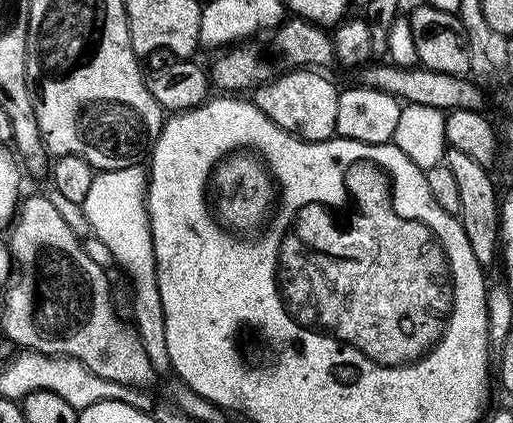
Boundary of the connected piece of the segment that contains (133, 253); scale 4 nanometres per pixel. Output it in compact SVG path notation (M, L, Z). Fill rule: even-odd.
M143 166L101 171L96 174L94 181L90 181L90 193L86 193L82 211L93 233L100 238L101 245L124 266L132 282L132 315L136 318L134 330L153 368L157 372L168 373L172 371L172 362L166 349L166 321L156 280L156 258L152 230L148 224L147 194L148 173Z

